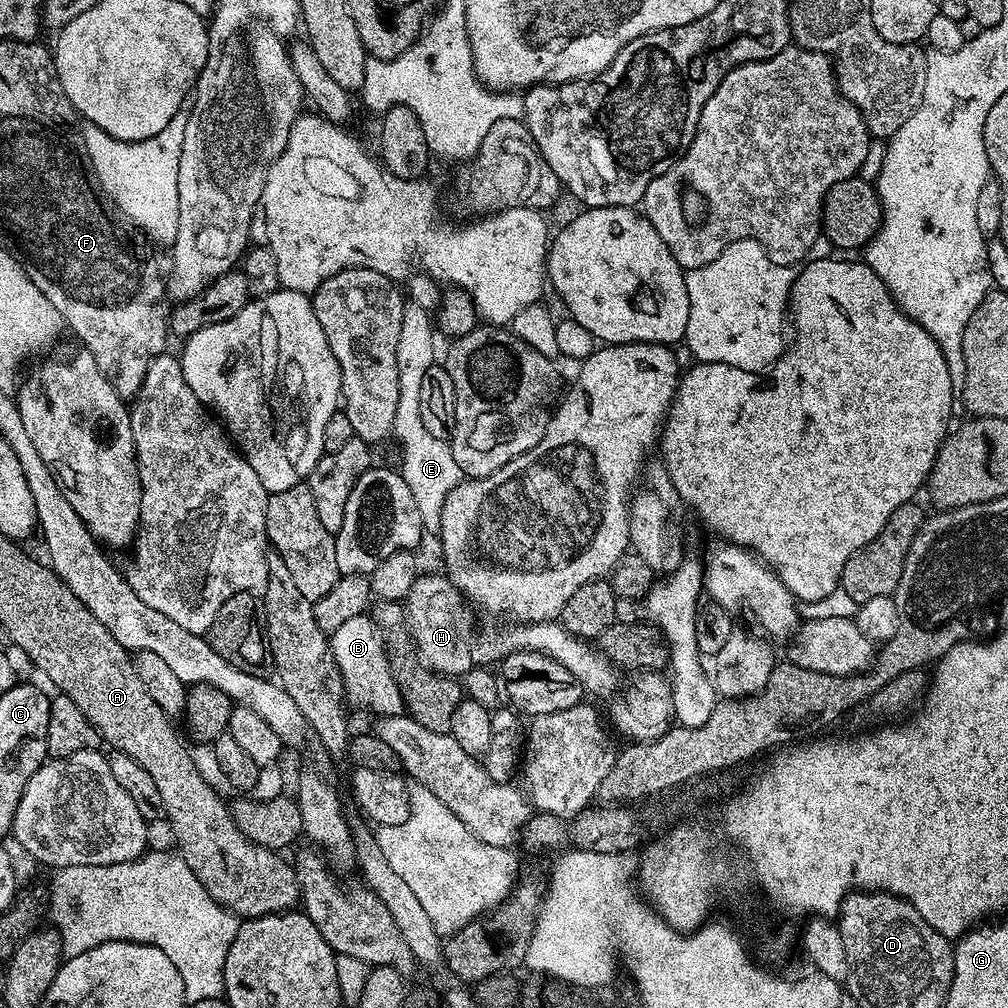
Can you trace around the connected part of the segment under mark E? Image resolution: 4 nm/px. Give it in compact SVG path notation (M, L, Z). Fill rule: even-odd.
M407 301L402 310L402 334L398 334L398 410L394 410L394 424L391 435L400 443L400 465L398 471L401 478L410 486L410 494L414 494L414 502L418 505L418 514L422 514L424 531L436 534L442 522L442 506L450 494L465 479L464 471L454 462L451 443L434 438L426 425L422 423L420 409L420 391L422 377L437 363L436 344L432 341L434 320L427 310L417 303Z

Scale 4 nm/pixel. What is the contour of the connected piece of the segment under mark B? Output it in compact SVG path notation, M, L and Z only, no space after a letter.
M371 615L349 618L345 624L338 626L338 630L330 634L330 647L342 674L344 695L351 707L353 704L356 708L373 708L377 717L405 715L402 690L398 690L398 682L394 682L384 639Z

